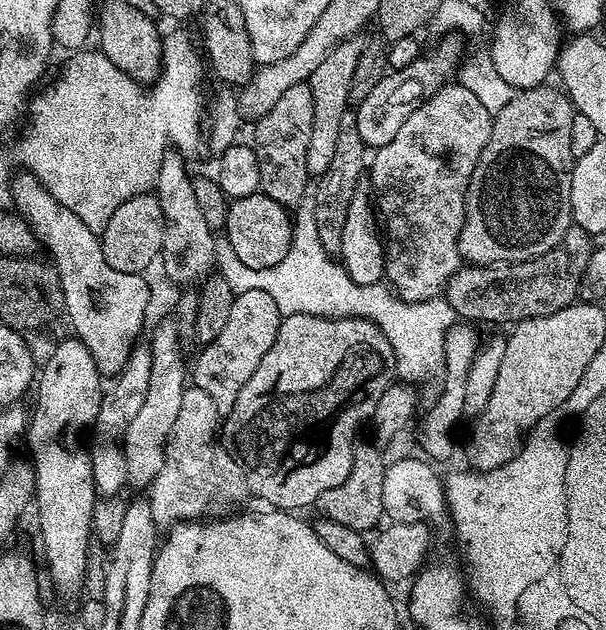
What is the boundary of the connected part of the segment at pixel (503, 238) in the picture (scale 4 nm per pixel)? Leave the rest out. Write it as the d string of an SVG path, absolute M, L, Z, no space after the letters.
M543 85L519 90L493 116L488 145L476 161L466 194L464 225L458 238L459 256L467 264L487 267L493 263L519 263L548 253L564 237L572 225L570 190L574 172L572 153L572 121L574 104L565 90Z

